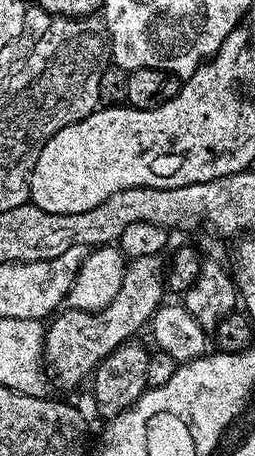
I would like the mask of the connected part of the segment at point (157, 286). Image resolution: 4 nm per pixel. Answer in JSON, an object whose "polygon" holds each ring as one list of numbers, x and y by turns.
{"polygon":[[143,255,131,260,125,267,119,293,101,311,91,313,68,307,50,321,52,324,44,333,44,357,65,383,73,384,88,377,96,365,132,339,132,335,154,316,165,298,165,268,161,261,160,255]]}

